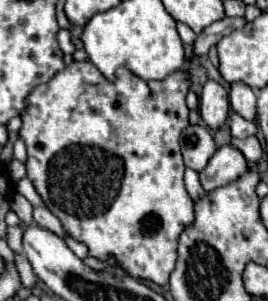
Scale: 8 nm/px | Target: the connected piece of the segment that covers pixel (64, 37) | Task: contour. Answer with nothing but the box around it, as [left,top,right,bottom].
[57,30,75,54]

